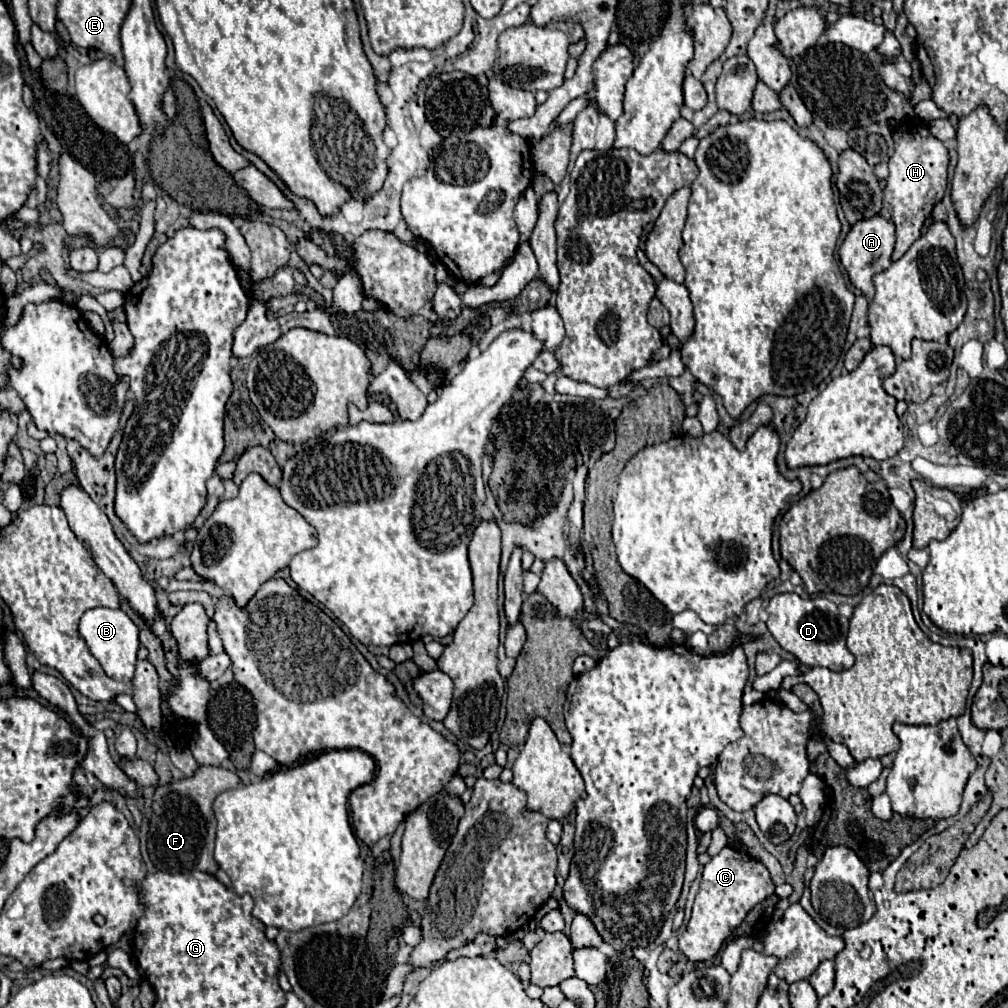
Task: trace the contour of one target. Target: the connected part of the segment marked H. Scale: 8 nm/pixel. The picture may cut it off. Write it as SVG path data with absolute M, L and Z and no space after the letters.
M918 118L902 120L892 134L896 150L888 162L890 176L884 188L882 216L888 216L888 220L896 224L896 246L892 254L892 260L896 262L900 256L904 256L912 242L920 238L926 218L944 196L944 190L948 186L948 150Z

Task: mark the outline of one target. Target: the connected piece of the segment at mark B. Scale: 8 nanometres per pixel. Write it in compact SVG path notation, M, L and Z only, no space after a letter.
M92 608L84 612L80 620L80 634L86 640L92 656L102 664L106 674L118 682L130 682L136 668L136 652L140 646L138 640L138 626L130 620L130 616L124 610L112 610L112 608Z

